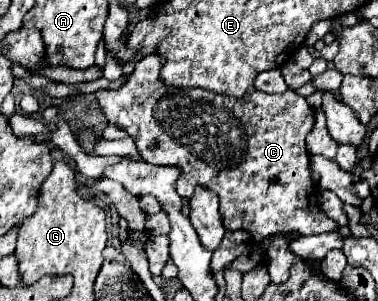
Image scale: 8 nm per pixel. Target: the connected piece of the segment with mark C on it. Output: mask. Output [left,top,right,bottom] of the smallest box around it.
[93,54,337,284]

